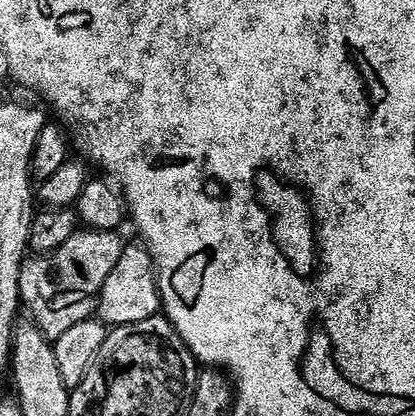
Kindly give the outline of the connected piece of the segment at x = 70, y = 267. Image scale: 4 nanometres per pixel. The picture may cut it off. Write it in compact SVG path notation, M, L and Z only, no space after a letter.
M84 229L50 255L25 258L20 274L20 298L47 339L55 341L62 333L74 329L74 325L97 314L102 287L110 273L114 273L114 265L118 265L118 257L125 248L118 236L116 231Z

